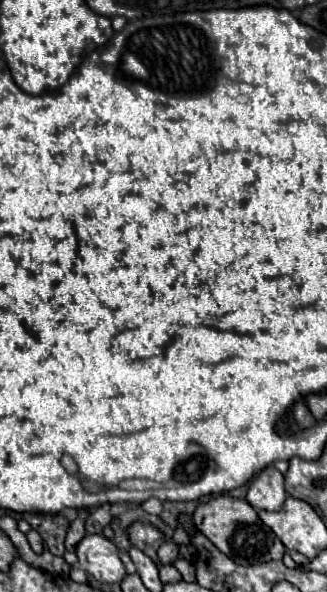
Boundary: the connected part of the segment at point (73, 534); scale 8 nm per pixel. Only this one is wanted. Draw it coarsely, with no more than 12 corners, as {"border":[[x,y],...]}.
{"border":[[80,510],[66,534],[66,548],[74,552],[84,538],[86,510]]}

